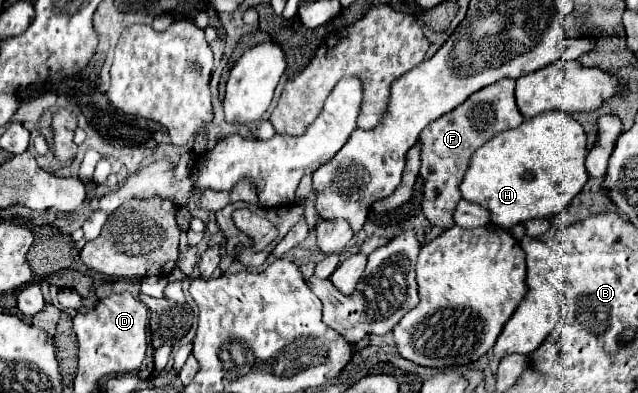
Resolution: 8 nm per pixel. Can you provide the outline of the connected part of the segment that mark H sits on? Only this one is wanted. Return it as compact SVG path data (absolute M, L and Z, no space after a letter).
M547 111L531 119L525 119L517 129L495 135L489 143L477 149L463 177L461 193L463 199L467 199L469 203L489 209L491 221L503 229L509 229L515 223L525 223L537 217L549 219L561 213L589 181L589 175L585 171L585 157L587 157L587 141L583 127L563 111Z

